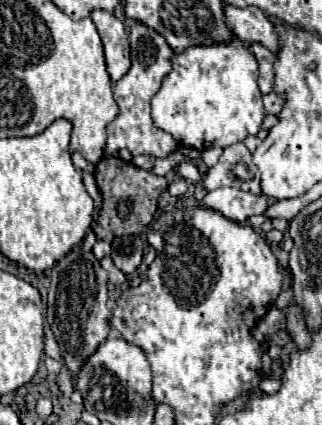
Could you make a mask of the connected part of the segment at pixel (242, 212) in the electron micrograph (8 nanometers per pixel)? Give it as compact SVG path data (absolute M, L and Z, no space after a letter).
M220 187L208 191L202 199L202 205L222 213L226 219L244 223L248 217L264 213L268 207L268 199L264 195L252 195L234 187Z

